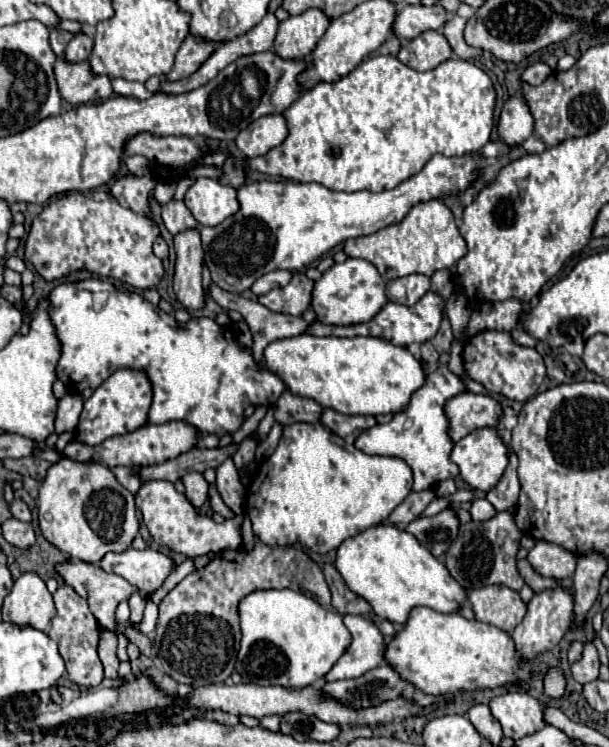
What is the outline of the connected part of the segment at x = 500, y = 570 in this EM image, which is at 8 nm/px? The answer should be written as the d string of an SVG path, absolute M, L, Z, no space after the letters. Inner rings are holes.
M508 511L496 513L488 521L462 523L458 539L446 551L446 567L452 573L452 577L466 589L478 589L484 585L500 583L520 591L524 587L524 579L516 565L520 539L522 539L522 531L516 527L514 515Z

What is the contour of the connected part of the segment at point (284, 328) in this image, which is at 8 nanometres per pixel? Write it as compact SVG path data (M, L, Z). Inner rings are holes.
M212 285L210 295L224 309L236 309L242 313L242 317L248 323L250 333L252 333L252 341L254 341L252 349L254 349L254 357L256 357L258 365L262 365L260 357L262 357L268 343L284 339L284 337L296 337L308 327L308 323L302 321L300 317L272 313L270 309L264 309L264 305L260 305L258 301L244 299L238 293L222 291L216 285Z

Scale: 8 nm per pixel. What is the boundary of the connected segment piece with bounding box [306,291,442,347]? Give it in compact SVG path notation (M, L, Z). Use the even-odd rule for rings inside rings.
M428 291L412 307L388 301L382 307L382 311L374 319L370 319L366 323L348 325L348 327L332 327L332 325L322 325L320 321L314 321L314 323L310 323L310 327L306 329L306 333L314 335L314 337L358 337L358 335L372 335L372 337L388 339L388 341L392 341L396 345L404 345L404 347L410 345L410 343L426 343L440 329L440 321L442 321L442 307L440 307L440 303L442 303L440 295L434 293L434 291Z

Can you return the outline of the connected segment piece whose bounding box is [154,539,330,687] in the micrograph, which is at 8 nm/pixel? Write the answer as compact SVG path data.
M256 539L254 551L236 549L216 555L206 567L184 577L160 603L156 623L154 649L158 653L156 667L192 687L224 683L236 663L240 649L240 601L262 589L292 589L308 593L322 607L330 605L330 591L322 569L302 551L294 547L268 547Z

